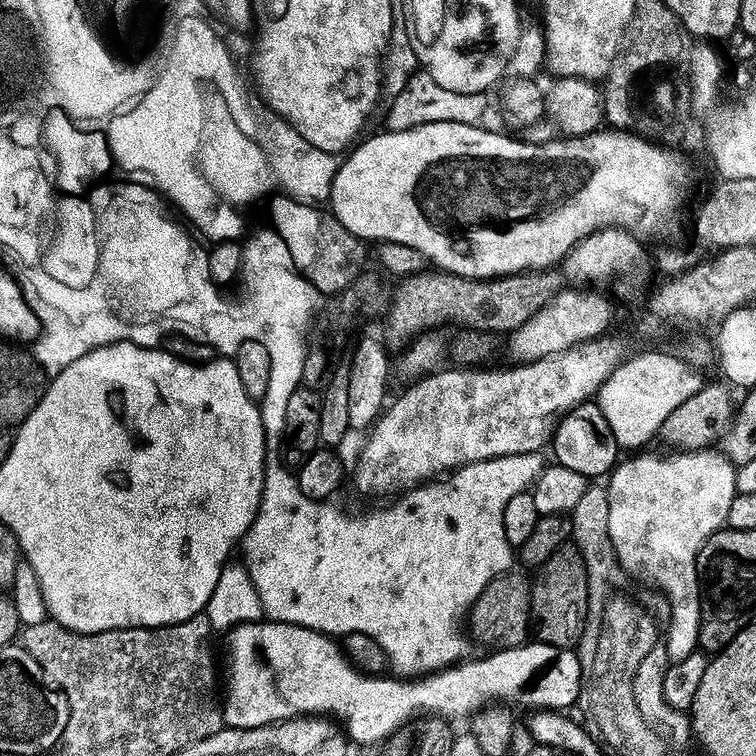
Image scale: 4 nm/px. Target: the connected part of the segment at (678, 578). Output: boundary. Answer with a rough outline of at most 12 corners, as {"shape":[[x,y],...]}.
{"shape":[[719,450],[632,454],[607,477],[619,567],[699,625],[698,550],[725,527]]}

